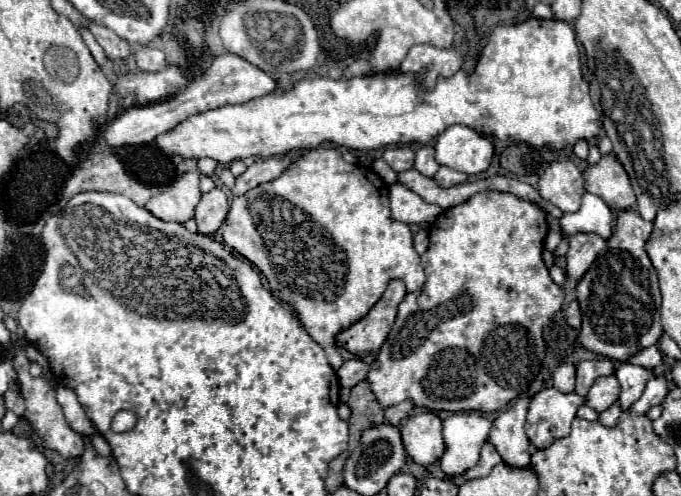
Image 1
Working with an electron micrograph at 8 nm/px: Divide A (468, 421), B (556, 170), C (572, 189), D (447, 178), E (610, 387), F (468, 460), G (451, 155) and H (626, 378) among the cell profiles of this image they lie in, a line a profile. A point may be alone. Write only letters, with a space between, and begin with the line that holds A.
A F
B C
D
E
G
H

